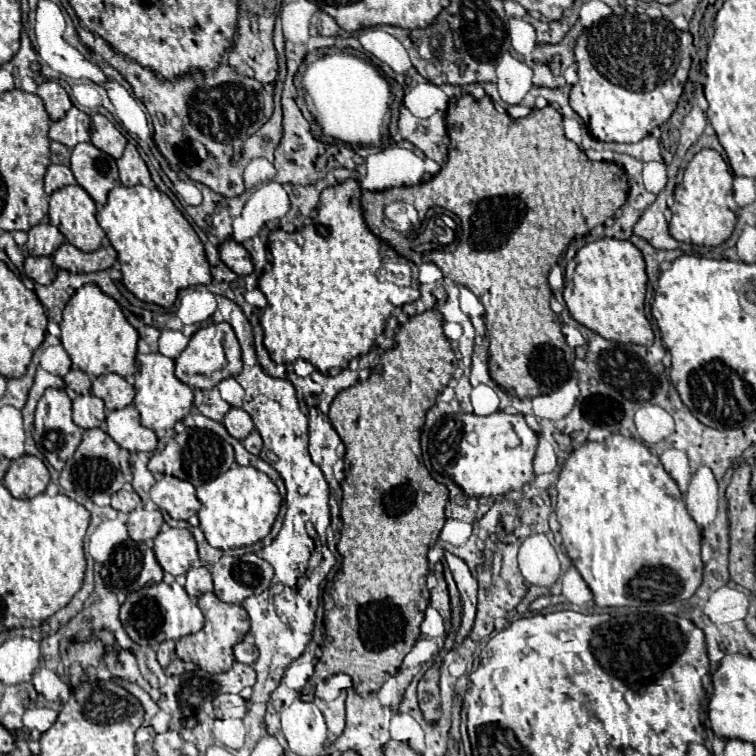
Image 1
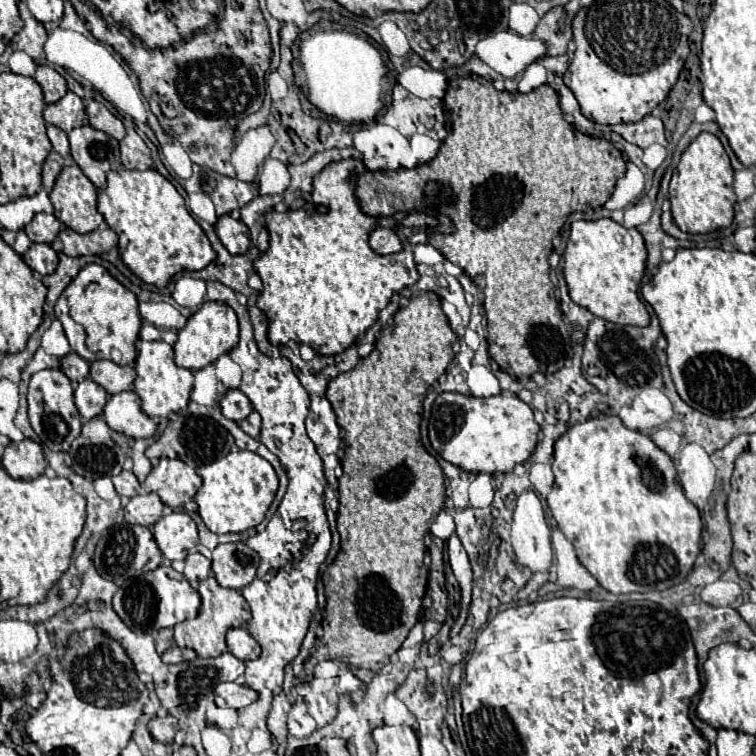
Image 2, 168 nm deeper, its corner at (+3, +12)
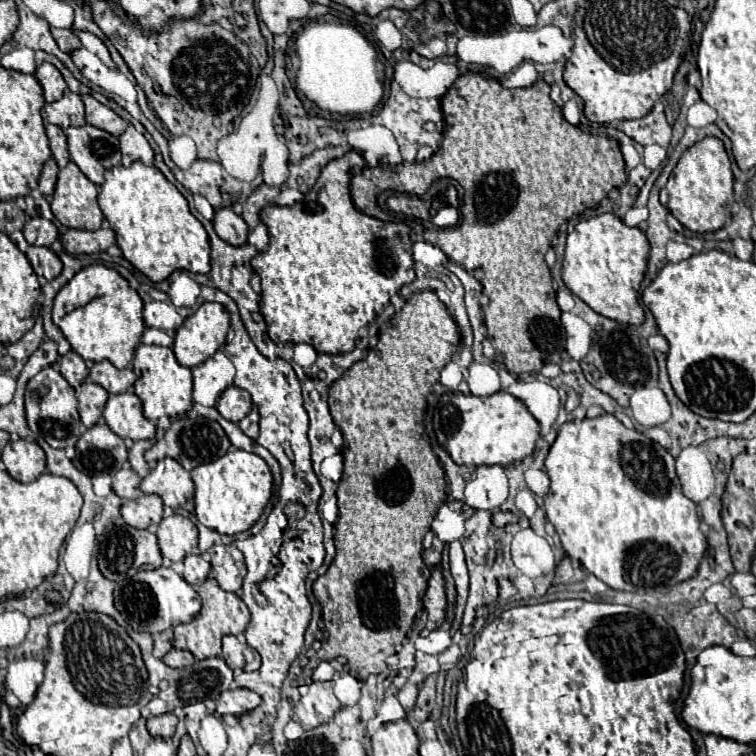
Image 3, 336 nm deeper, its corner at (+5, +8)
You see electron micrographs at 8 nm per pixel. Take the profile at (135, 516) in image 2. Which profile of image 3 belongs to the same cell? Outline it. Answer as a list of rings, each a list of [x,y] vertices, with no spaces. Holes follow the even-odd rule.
[[[143,494],[135,500],[127,500],[121,506],[121,516],[133,528],[157,526],[163,518],[163,500],[157,494]]]

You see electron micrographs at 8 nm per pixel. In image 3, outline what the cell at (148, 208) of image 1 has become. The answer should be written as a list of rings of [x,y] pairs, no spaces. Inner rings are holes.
[[[135,162],[129,168],[109,168],[99,192],[99,208],[115,230],[117,246],[123,256],[153,282],[163,282],[175,270],[199,274],[211,270],[211,246],[203,224],[189,212],[185,196],[161,174],[157,166]]]

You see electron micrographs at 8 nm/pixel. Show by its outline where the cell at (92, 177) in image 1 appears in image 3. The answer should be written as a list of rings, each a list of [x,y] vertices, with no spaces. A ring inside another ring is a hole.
[[[91,124],[79,128],[71,126],[65,134],[71,160],[91,182],[103,184],[103,172],[121,164],[119,140],[113,134]]]

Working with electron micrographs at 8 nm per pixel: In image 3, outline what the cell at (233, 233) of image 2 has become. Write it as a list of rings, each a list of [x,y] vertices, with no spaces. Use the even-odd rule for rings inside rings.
[[[231,208],[215,210],[213,224],[215,224],[215,230],[221,240],[235,244],[235,246],[243,246],[247,242],[249,228],[247,228],[245,220],[241,216],[237,216]]]

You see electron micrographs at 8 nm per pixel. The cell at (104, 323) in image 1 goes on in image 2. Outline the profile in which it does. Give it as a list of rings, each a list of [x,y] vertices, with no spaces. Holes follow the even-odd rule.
[[[87,264],[77,278],[63,290],[55,304],[55,316],[63,324],[71,348],[87,362],[113,360],[119,366],[135,362],[135,342],[139,338],[141,316],[137,312],[137,298],[121,286],[103,266]]]

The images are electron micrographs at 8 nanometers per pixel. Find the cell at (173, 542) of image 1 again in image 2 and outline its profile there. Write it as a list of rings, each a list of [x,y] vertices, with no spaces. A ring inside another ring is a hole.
[[[171,512],[171,514],[163,516],[153,526],[153,536],[155,536],[155,542],[157,542],[157,546],[159,546],[159,550],[163,555],[163,561],[160,566],[171,566],[173,568],[173,565],[177,563],[182,567],[182,570],[177,572],[183,574],[185,567],[183,558],[197,546],[197,526],[195,526],[195,522],[185,512]]]

